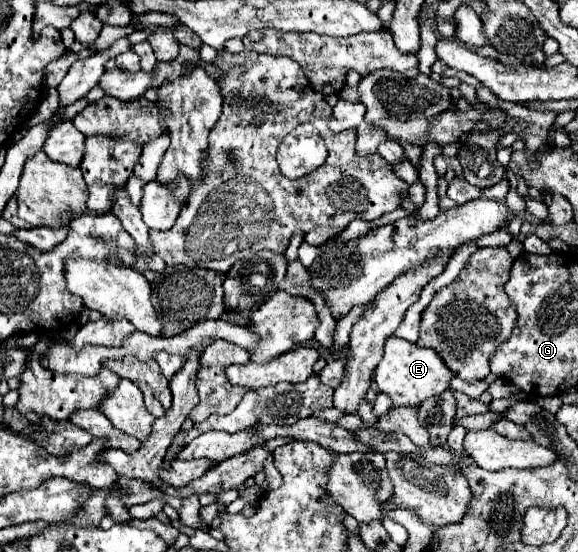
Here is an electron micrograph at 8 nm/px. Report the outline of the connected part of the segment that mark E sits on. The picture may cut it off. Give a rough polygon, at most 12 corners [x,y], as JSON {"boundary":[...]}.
{"boundary":[[386,339],[374,383],[418,407],[448,389],[452,371],[432,349]]}

